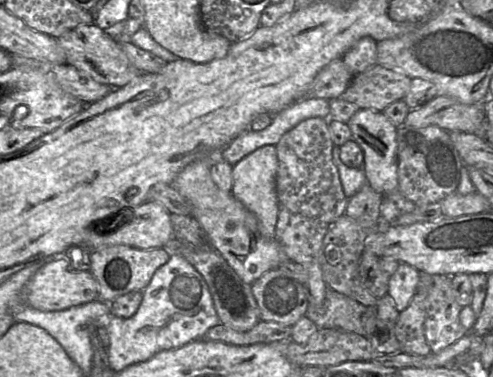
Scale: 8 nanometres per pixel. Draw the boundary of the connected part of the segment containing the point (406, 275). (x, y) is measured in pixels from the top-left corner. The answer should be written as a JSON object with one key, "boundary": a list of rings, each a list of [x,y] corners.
{"boundary":[[[400,263],[390,275],[387,295],[393,298],[396,309],[401,312],[408,307],[420,280],[421,273],[415,267]]]}

